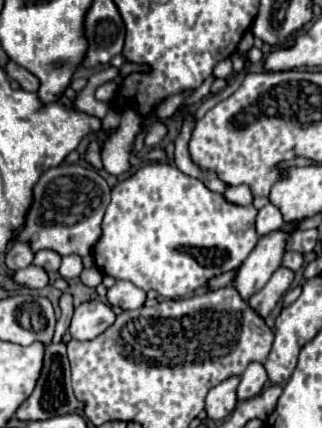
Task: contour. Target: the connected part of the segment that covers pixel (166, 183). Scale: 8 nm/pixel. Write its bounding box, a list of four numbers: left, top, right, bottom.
[93,163,259,299]

